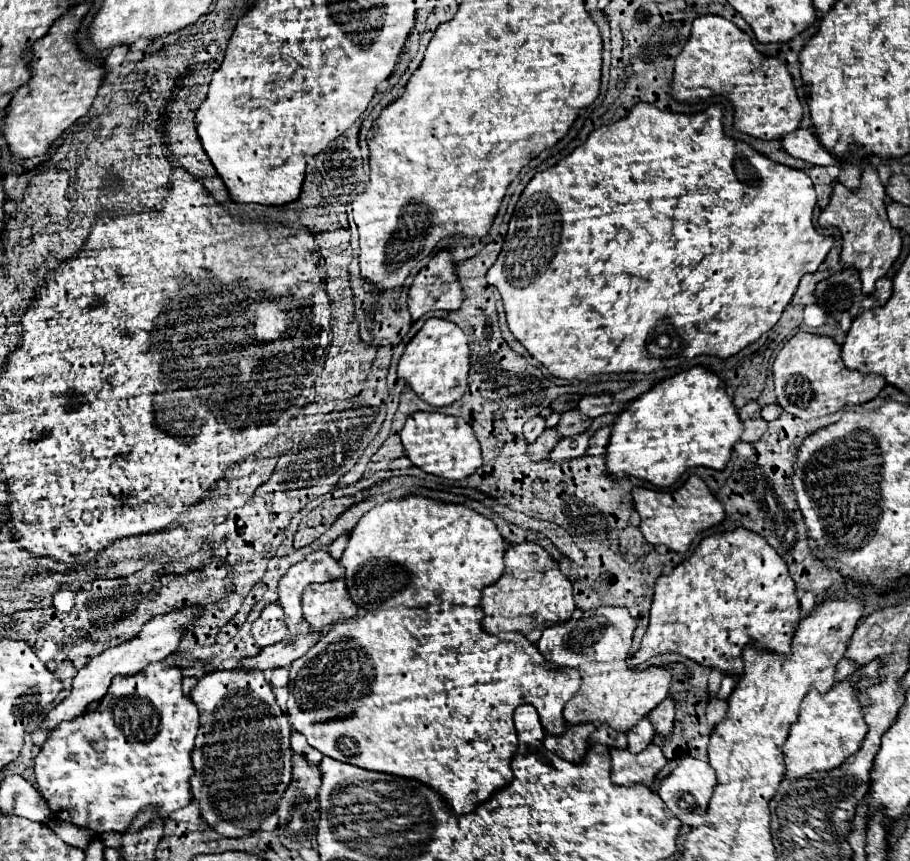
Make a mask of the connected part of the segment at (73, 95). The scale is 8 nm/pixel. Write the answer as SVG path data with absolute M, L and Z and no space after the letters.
M87 5L73 7L67 15L57 19L49 33L33 43L33 57L27 63L31 79L17 89L7 105L7 115L3 119L3 137L11 151L13 163L23 163L25 159L43 155L65 129L69 129L79 117L83 117L103 81L101 63L87 61L75 47L73 35L81 25Z

